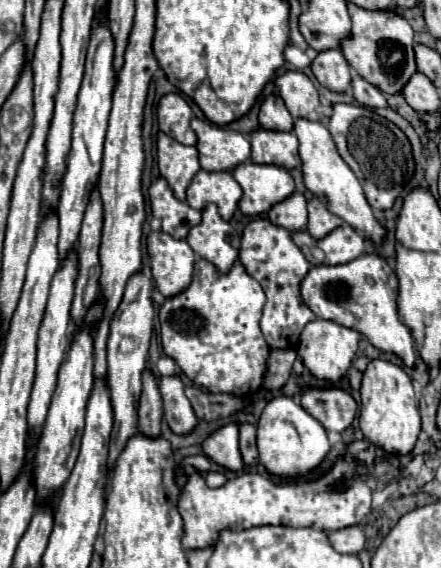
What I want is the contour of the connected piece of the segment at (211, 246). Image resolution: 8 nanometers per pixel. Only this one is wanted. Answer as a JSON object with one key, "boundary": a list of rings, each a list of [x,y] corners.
{"boundary":[[[216,204],[204,206],[202,222],[192,226],[186,242],[200,258],[212,262],[220,272],[228,272],[238,258],[240,236],[220,218]]]}

